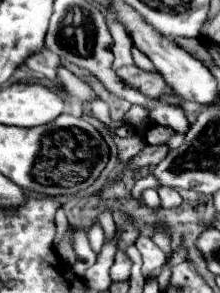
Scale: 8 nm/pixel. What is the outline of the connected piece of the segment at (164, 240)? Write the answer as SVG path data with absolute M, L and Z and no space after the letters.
M155 233L151 236L153 242L166 254L166 263L171 259L170 236L168 233Z

